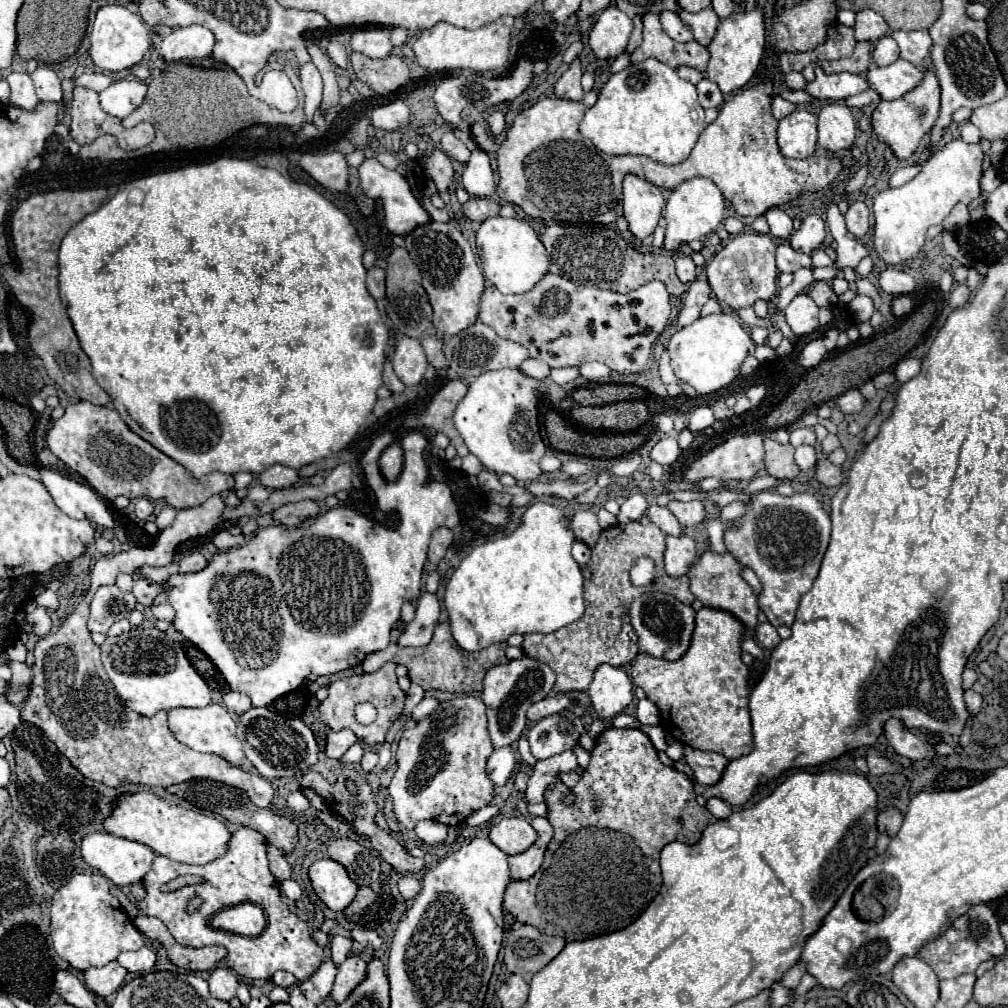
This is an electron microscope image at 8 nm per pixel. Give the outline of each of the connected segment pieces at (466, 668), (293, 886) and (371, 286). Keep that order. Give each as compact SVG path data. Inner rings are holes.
M440 623L436 627L434 639L426 647L398 647L396 645L398 631L392 631L392 637L394 639L390 641L390 645L386 649L370 653L364 659L364 663L362 663L364 673L374 673L386 661L394 661L398 665L404 665L410 671L412 683L420 685L422 689L440 689L440 691L450 691L450 693L474 693L474 691L482 691L482 679L490 667L508 661L504 655L504 649L508 647L508 643L490 645L484 649L484 653L466 653L452 639L452 631L450 631L448 623Z
M286 879L286 881L282 881L282 885L280 885L280 889L282 889L282 893L288 897L288 899L300 899L300 885L294 881L294 879Z
M376 265L370 267L368 277L366 277L366 287L368 287L368 291L370 291L370 295L374 299L382 299L384 289L386 289L386 285L384 285L384 269L380 269Z

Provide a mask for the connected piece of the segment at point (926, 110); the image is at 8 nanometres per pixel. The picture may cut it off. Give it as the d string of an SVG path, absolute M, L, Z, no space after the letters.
M924 69L924 77L918 87L914 87L896 101L880 101L880 105L872 113L872 127L876 137L882 143L886 143L900 161L904 161L918 151L922 137L932 129L934 121L938 119L938 111L940 111L938 77L932 69Z

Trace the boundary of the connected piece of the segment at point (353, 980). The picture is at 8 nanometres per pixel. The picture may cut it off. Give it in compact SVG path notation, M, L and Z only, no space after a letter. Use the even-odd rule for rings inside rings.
M348 957L338 967L334 989L330 993L334 1003L342 1003L344 999L348 999L352 989L356 989L356 985L360 985L360 981L364 981L364 977L366 977L366 963L360 957Z

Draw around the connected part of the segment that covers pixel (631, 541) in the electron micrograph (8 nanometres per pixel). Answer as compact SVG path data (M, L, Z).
M632 521L604 529L596 545L590 547L590 567L582 571L586 599L584 615L576 623L570 623L554 633L524 635L524 655L550 665L550 669L556 673L556 693L586 691L592 683L592 673L598 665L610 663L622 667L638 655L638 635L632 629L632 623L628 621L628 607L638 597L638 587L632 587L630 583L630 567L640 555L648 555L656 565L656 579L650 585L652 591L670 593L684 605L692 605L694 595L688 589L688 577L684 575L680 579L672 579L664 571L664 539L664 533L654 523L642 525L638 521Z

